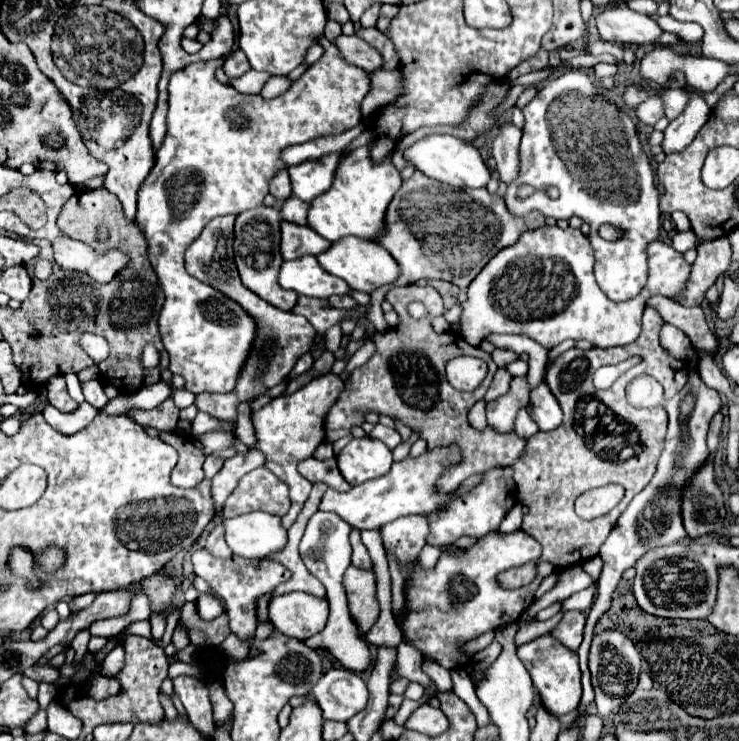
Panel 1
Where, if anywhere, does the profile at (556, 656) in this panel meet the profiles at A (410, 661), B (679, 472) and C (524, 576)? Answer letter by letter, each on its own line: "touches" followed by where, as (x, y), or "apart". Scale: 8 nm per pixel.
A: apart
B: touches (580, 679)
C: apart

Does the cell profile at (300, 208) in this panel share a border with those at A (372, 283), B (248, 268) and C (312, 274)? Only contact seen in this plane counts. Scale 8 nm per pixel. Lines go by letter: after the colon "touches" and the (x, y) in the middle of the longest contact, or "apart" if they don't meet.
A: apart
B: touches (280, 212)
C: apart

